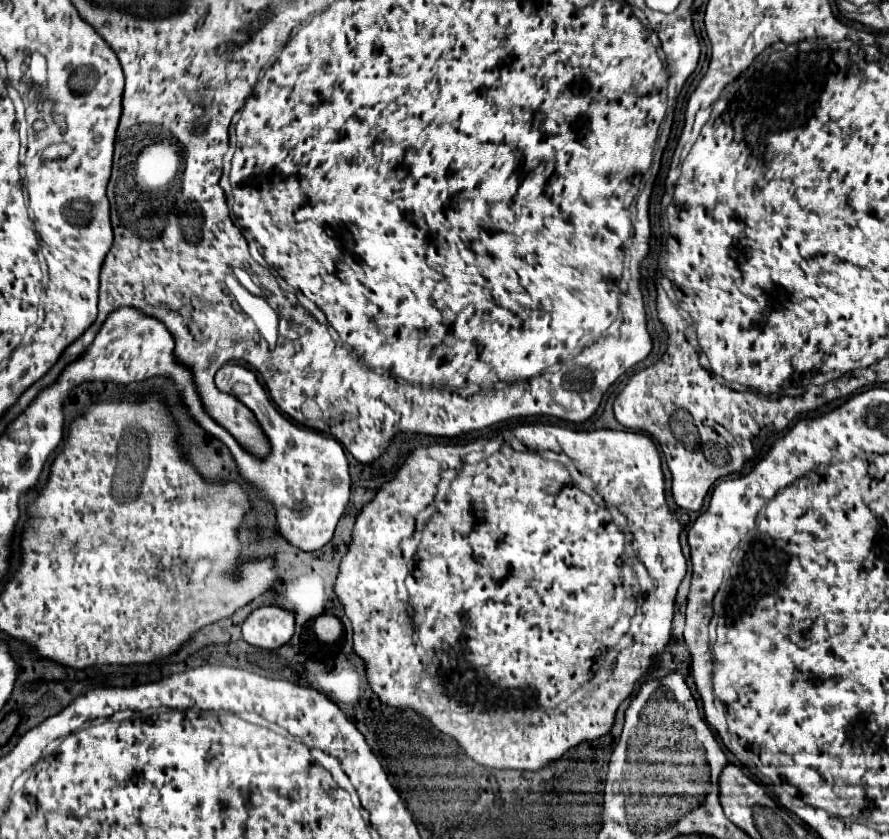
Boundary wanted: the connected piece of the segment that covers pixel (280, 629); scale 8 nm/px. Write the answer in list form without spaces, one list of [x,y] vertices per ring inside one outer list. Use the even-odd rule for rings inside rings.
[[[263,606],[243,624],[243,640],[255,648],[277,650],[289,642],[295,630],[295,614],[277,606]]]

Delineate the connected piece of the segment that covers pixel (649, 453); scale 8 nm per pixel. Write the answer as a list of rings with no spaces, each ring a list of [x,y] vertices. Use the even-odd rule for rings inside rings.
[[[539,422],[539,423],[534,423],[534,424],[533,424],[533,423],[531,423],[531,424],[526,424],[526,425],[525,425],[525,424],[523,424],[523,425],[519,425],[519,426],[517,426],[517,427],[516,427],[516,428],[515,428],[515,429],[514,429],[514,430],[513,430],[513,436],[514,436],[514,437],[516,437],[516,438],[517,438],[517,439],[519,439],[519,440],[520,440],[520,441],[521,441],[521,442],[523,442],[523,444],[525,444],[525,446],[527,446],[527,448],[531,448],[531,450],[525,450],[525,452],[515,452],[515,450],[511,450],[511,448],[503,448],[503,450],[499,450],[499,452],[495,452],[495,454],[491,454],[491,456],[487,456],[487,458],[485,458],[485,460],[481,460],[481,462],[477,462],[477,464],[465,464],[465,466],[463,466],[463,468],[461,468],[461,458],[463,458],[463,456],[465,456],[465,454],[469,454],[469,453],[471,453],[471,452],[473,452],[473,451],[477,451],[477,452],[479,452],[479,451],[482,451],[482,450],[483,450],[483,449],[484,449],[484,445],[485,445],[485,440],[483,440],[483,439],[481,439],[481,440],[477,440],[477,441],[474,441],[474,442],[470,442],[470,443],[468,443],[468,444],[465,444],[465,445],[456,445],[456,444],[447,444],[447,445],[446,445],[446,444],[432,444],[432,445],[430,445],[430,446],[429,446],[429,448],[417,448],[417,450],[413,450],[413,452],[411,452],[411,454],[409,454],[409,456],[407,456],[407,458],[405,458],[405,462],[403,462],[403,466],[401,466],[401,468],[399,468],[399,472],[397,472],[397,474],[395,474],[395,478],[393,478],[393,480],[391,480],[391,482],[385,482],[385,484],[383,484],[383,486],[381,486],[381,488],[379,488],[379,490],[377,490],[377,494],[375,494],[375,498],[373,498],[373,500],[371,500],[371,502],[369,502],[369,504],[365,504],[365,506],[363,506],[363,510],[361,510],[361,512],[359,512],[359,514],[357,514],[357,520],[355,520],[355,528],[353,528],[353,534],[351,534],[351,542],[349,542],[349,550],[347,550],[347,554],[345,554],[345,556],[343,556],[343,560],[341,560],[341,564],[339,564],[339,576],[337,576],[337,580],[335,580],[335,584],[333,584],[333,590],[335,590],[335,594],[337,594],[337,598],[339,598],[339,602],[341,602],[341,604],[343,604],[343,610],[345,610],[345,614],[347,614],[347,618],[349,618],[349,620],[351,620],[351,624],[353,624],[353,650],[355,650],[355,654],[357,654],[357,656],[359,656],[359,658],[361,658],[361,660],[363,660],[363,662],[365,662],[365,672],[367,672],[367,682],[369,682],[369,688],[371,688],[371,690],[373,690],[373,694],[375,694],[375,696],[377,696],[377,698],[379,698],[379,702],[381,702],[381,704],[385,704],[385,706],[391,706],[391,708],[403,708],[403,710],[413,710],[413,712],[417,712],[417,714],[419,714],[419,716],[421,716],[421,718],[423,718],[423,720],[425,720],[425,722],[429,722],[429,724],[431,724],[431,728],[435,728],[435,730],[437,730],[437,732],[439,732],[439,734],[445,734],[445,736],[449,736],[449,738],[453,738],[453,740],[455,740],[455,742],[457,742],[457,744],[459,744],[459,746],[461,746],[461,750],[463,750],[463,754],[465,754],[465,756],[467,756],[467,758],[471,758],[471,760],[473,760],[473,762],[477,762],[477,764],[481,764],[481,766],[487,766],[487,768],[495,768],[495,770],[507,770],[507,768],[511,768],[511,770],[529,770],[529,772],[537,772],[537,770],[541,770],[541,768],[543,768],[543,766],[547,766],[547,764],[551,764],[551,762],[557,762],[557,760],[561,760],[561,758],[563,758],[563,754],[565,754],[565,752],[567,752],[567,750],[569,750],[569,748],[575,748],[575,746],[577,746],[577,744],[581,744],[581,742],[593,742],[593,740],[597,740],[597,738],[601,738],[601,736],[605,736],[605,734],[609,734],[609,732],[611,732],[611,726],[613,726],[613,720],[615,720],[615,714],[617,714],[617,708],[619,708],[619,706],[621,706],[621,702],[623,702],[623,700],[627,700],[627,698],[629,698],[629,696],[631,696],[631,694],[633,694],[633,688],[635,688],[635,684],[637,684],[637,682],[639,682],[639,680],[641,680],[641,678],[645,678],[645,676],[647,676],[647,674],[649,674],[649,672],[653,672],[653,668],[655,668],[655,660],[653,660],[653,658],[655,658],[655,656],[659,656],[659,654],[661,654],[661,652],[663,652],[663,650],[665,650],[665,646],[667,646],[667,644],[669,644],[669,640],[671,640],[671,622],[673,622],[673,614],[675,614],[675,594],[677,594],[677,591],[678,591],[678,588],[679,588],[679,584],[681,584],[681,580],[683,580],[683,578],[685,578],[685,568],[687,568],[687,564],[685,564],[685,556],[683,556],[683,552],[681,552],[681,544],[679,544],[679,530],[681,530],[681,526],[679,526],[679,524],[677,524],[677,521],[678,521],[678,519],[677,519],[677,520],[675,520],[675,517],[676,517],[676,515],[675,515],[675,516],[673,516],[673,514],[671,514],[671,508],[669,508],[669,504],[667,504],[667,498],[665,498],[665,478],[663,478],[663,470],[661,470],[661,458],[659,458],[659,452],[657,452],[657,446],[655,446],[655,444],[653,444],[653,440],[651,440],[651,438],[649,438],[649,436],[647,436],[647,434],[643,434],[643,432],[633,432],[633,430],[605,430],[605,428],[603,428],[603,430],[591,430],[591,432],[575,432],[575,430],[573,430],[573,429],[570,429],[570,428],[569,428],[569,427],[563,427],[563,426],[560,426],[560,425],[557,425],[557,424],[547,424],[547,423],[541,423],[541,422]],[[535,450],[539,450],[539,452],[543,452],[543,450],[553,450],[553,452],[565,452],[565,454],[567,454],[567,456],[569,456],[569,458],[571,458],[571,460],[573,460],[573,462],[575,462],[575,464],[577,464],[577,470],[579,470],[579,472],[583,472],[583,474],[587,474],[587,476],[589,476],[589,478],[591,478],[591,480],[593,480],[593,482],[595,482],[595,484],[597,484],[597,492],[599,492],[599,494],[601,494],[601,496],[603,496],[603,498],[605,498],[605,502],[613,502],[613,504],[617,504],[617,508],[619,508],[619,512],[621,512],[621,514],[623,514],[623,516],[627,516],[627,522],[629,522],[629,524],[631,524],[631,526],[633,526],[633,530],[635,530],[635,536],[633,536],[633,550],[635,550],[635,554],[637,554],[637,558],[639,558],[639,560],[641,560],[641,562],[643,562],[643,564],[645,564],[645,568],[647,568],[647,572],[649,572],[649,576],[651,576],[651,578],[653,578],[653,580],[655,580],[655,590],[653,590],[653,592],[649,592],[649,594],[645,594],[645,602],[643,602],[643,606],[641,606],[641,610],[643,610],[643,620],[641,620],[641,632],[639,632],[639,634],[637,634],[637,636],[635,636],[635,644],[633,644],[633,646],[629,646],[629,648],[625,648],[625,650],[623,650],[623,652],[621,652],[621,654],[619,654],[619,660],[617,660],[617,662],[615,662],[615,666],[613,666],[613,674],[611,674],[611,678],[609,678],[609,680],[607,680],[607,682],[605,682],[605,684],[603,684],[603,686],[599,686],[599,688],[597,688],[597,690],[595,690],[595,692],[593,692],[593,694],[591,694],[591,696],[589,696],[589,698],[585,698],[585,700],[583,700],[583,702],[579,702],[579,704],[573,704],[573,706],[569,706],[569,708],[567,708],[567,712],[565,712],[565,711],[566,711],[566,710],[563,710],[563,703],[559,703],[559,702],[565,702],[565,700],[567,700],[567,698],[569,698],[569,696],[571,696],[571,694],[573,694],[573,692],[575,692],[575,690],[579,690],[579,688],[581,688],[581,686],[583,686],[583,684],[587,684],[587,682],[589,682],[589,678],[591,678],[591,666],[593,666],[593,662],[595,662],[595,658],[597,658],[597,656],[599,656],[599,654],[601,654],[601,652],[607,652],[607,650],[609,650],[609,648],[613,648],[613,646],[615,646],[615,644],[617,644],[617,642],[619,642],[619,640],[621,640],[621,638],[623,638],[623,636],[625,636],[625,634],[627,634],[627,632],[629,632],[629,624],[631,624],[631,618],[633,618],[633,616],[635,616],[635,608],[637,608],[637,600],[635,600],[635,594],[641,594],[641,588],[639,588],[639,580],[637,580],[637,574],[635,574],[635,570],[633,570],[633,564],[635,564],[635,558],[631,558],[631,556],[629,556],[629,554],[627,554],[627,550],[625,550],[625,534],[623,534],[623,528],[621,528],[621,526],[617,526],[617,524],[615,524],[615,522],[613,522],[613,516],[611,516],[611,514],[609,514],[609,510],[607,510],[607,508],[605,508],[605,506],[599,506],[599,504],[595,504],[595,502],[593,502],[593,498],[591,498],[591,496],[589,496],[589,494],[585,494],[585,492],[581,492],[581,490],[579,490],[579,488],[577,488],[577,486],[575,486],[575,484],[573,484],[573,482],[571,482],[571,476],[569,476],[569,470],[567,470],[567,468],[565,468],[565,466],[563,466],[563,464],[561,464],[561,462],[557,462],[557,460],[547,460],[547,458],[543,458],[543,456],[539,456],[539,452],[535,452]],[[449,466],[451,466],[451,468],[461,468],[461,470],[460,470],[460,471],[459,471],[459,472],[458,472],[458,474],[457,474],[457,476],[455,476],[455,480],[453,480],[453,482],[451,482],[451,488],[449,488],[449,492],[447,492],[447,494],[445,494],[445,498],[443,498],[443,500],[441,500],[441,502],[435,502],[435,507],[434,507],[434,505],[429,505],[429,504],[431,504],[431,502],[433,502],[433,498],[435,498],[435,492],[437,492],[437,484],[439,484],[439,474],[441,474],[441,470],[447,470],[447,468],[449,468]],[[405,586],[407,586],[407,592],[409,592],[409,606],[411,606],[411,610],[409,610],[409,612],[411,612],[411,618],[413,618],[413,624],[411,624],[411,620],[409,620],[409,614],[407,614],[407,612],[405,612],[405,598],[407,598],[407,592],[405,592]]]

